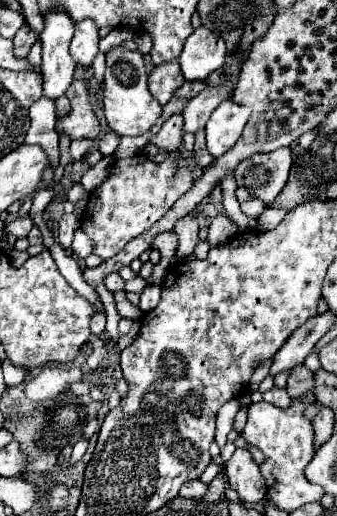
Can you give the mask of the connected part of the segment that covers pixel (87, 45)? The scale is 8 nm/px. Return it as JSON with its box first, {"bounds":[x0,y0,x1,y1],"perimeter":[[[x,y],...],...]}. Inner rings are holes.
{"bounds":[70,19,98,67],"perimeter":[[[84,19],[84,21],[78,21],[76,23],[76,35],[72,39],[72,45],[70,45],[70,53],[74,57],[76,63],[88,67],[92,65],[96,53],[98,53],[98,27],[92,19]]]}

